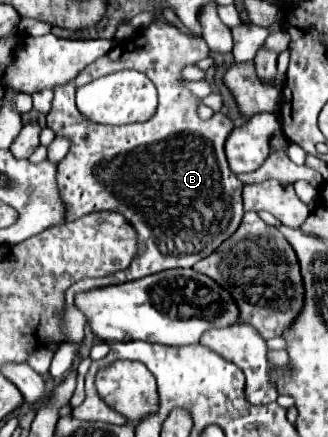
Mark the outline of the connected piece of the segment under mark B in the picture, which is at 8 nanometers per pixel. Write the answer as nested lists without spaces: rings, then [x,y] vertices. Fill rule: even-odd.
[[[158,20],[142,28],[142,32],[138,32],[132,40],[116,42],[106,56],[100,56],[98,60],[94,60],[94,64],[88,64],[74,80],[70,80],[70,84],[60,84],[58,88],[52,88],[54,100],[52,100],[52,110],[46,116],[46,126],[50,126],[60,136],[68,136],[72,142],[66,158],[58,162],[58,186],[62,200],[68,208],[66,222],[72,222],[90,212],[114,210],[126,216],[126,220],[130,220],[130,224],[138,230],[138,256],[134,258],[128,270],[116,272],[106,278],[84,278],[66,290],[64,332],[70,342],[80,342],[84,338],[86,316],[82,316],[82,312],[78,312],[78,306],[74,304],[78,292],[132,282],[168,268],[192,268],[198,260],[216,252],[218,246],[238,230],[244,218],[244,208],[242,208],[244,182],[238,180],[238,176],[230,170],[224,154],[224,144],[230,132],[234,130],[234,124],[224,114],[214,114],[210,120],[202,120],[198,116],[198,106],[202,104],[202,100],[196,98],[186,88],[186,80],[182,76],[184,66],[188,64],[194,66],[198,60],[206,58],[208,54],[210,50],[202,38],[188,38],[180,34],[180,30],[176,30],[172,24]],[[124,68],[144,72],[154,82],[154,86],[158,88],[156,114],[148,122],[136,122],[126,126],[102,126],[86,120],[76,108],[74,102],[76,90],[82,84],[92,82],[94,78]]]

